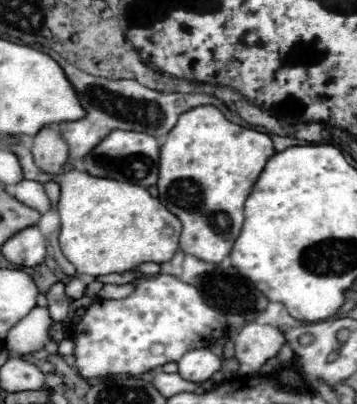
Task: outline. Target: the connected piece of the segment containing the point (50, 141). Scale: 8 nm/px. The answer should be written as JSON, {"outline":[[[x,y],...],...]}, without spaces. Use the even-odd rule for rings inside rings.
{"outline":[[[53,127],[41,129],[35,135],[31,153],[35,157],[35,165],[49,175],[59,175],[61,167],[67,163],[69,157],[65,139]]]}

